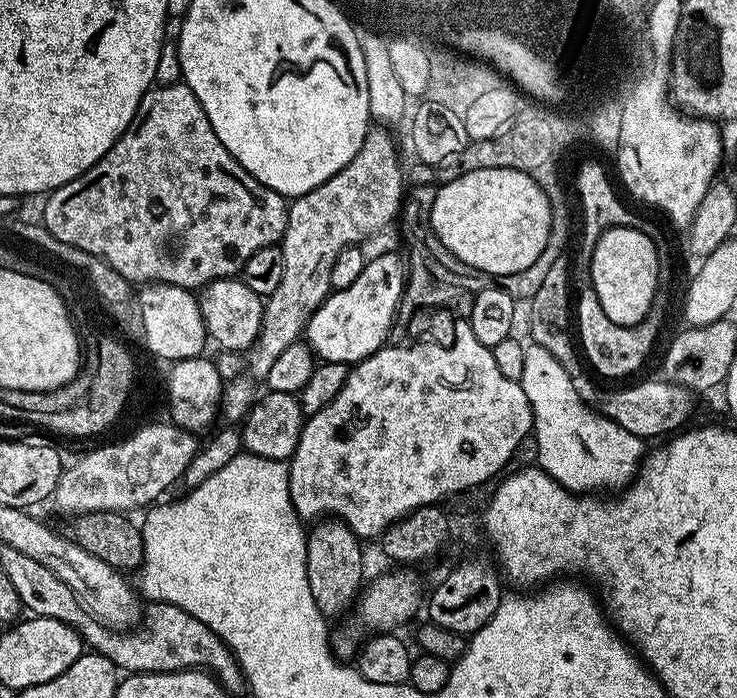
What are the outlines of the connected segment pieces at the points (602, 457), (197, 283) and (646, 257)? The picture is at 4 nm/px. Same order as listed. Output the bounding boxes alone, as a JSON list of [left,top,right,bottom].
[[519,342,646,494],[42,82,289,290],[590,227,661,326]]

